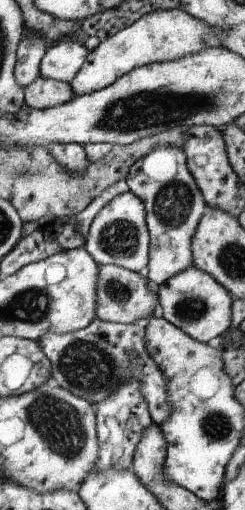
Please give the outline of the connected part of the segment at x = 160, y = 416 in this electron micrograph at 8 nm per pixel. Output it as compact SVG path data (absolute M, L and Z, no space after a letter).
M97 318L89 327L76 332L46 333L41 338L40 345L53 362L54 382L77 397L86 398L94 406L109 399L110 394L115 393L121 385L139 381L145 397L143 401L147 401L154 423L157 424L169 419L170 411L159 407L159 402L168 400L169 381L147 349L145 331L146 322L123 325Z

